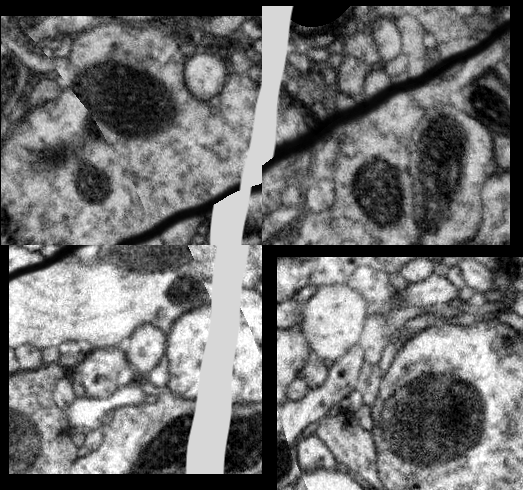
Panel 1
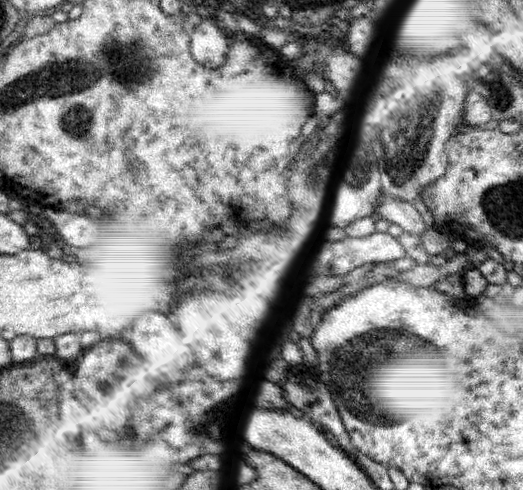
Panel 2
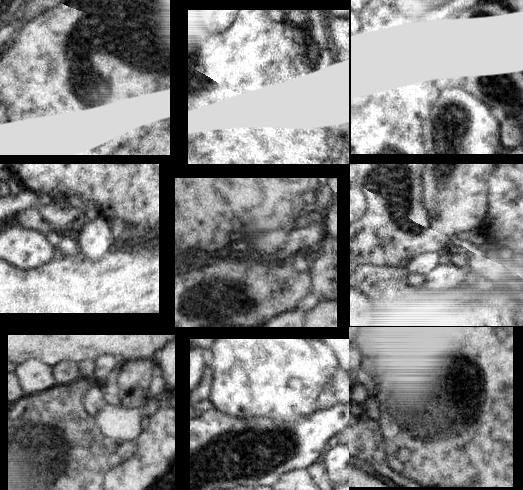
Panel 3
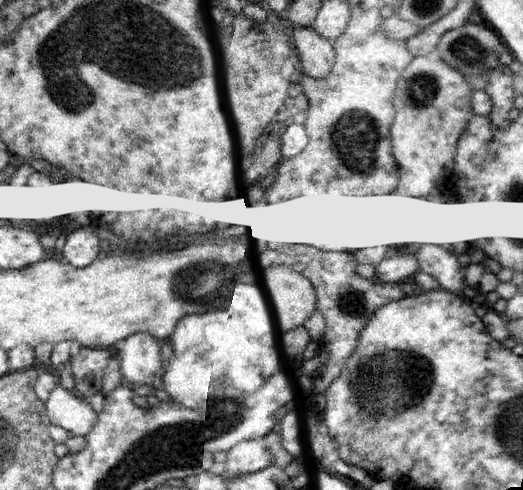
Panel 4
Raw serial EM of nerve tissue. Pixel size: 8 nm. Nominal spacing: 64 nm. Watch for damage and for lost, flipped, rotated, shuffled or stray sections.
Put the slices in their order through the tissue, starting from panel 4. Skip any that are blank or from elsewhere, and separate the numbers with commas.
4, 3, 1, 2

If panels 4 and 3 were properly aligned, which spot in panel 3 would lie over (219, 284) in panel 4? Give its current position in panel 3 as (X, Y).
(231, 302)

